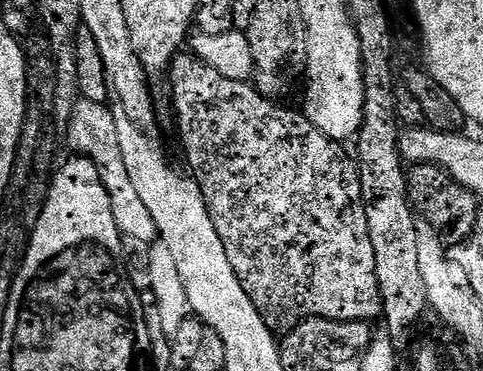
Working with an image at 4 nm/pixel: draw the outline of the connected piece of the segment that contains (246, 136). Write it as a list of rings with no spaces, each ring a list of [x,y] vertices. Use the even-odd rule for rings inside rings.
[[[194,56],[180,57],[174,63],[175,70],[175,110],[179,113],[179,132],[187,154],[187,162],[191,165],[190,173],[201,188],[205,202],[209,208],[209,216],[217,228],[217,236],[221,236],[221,244],[225,244],[225,252],[229,256],[229,264],[233,264],[233,272],[242,280],[243,287],[253,304],[263,313],[267,327],[272,332],[287,330],[295,332],[308,320],[326,320],[328,322],[370,323],[370,318],[379,318],[383,312],[383,295],[385,291],[379,286],[377,276],[377,256],[373,248],[373,240],[367,223],[367,208],[363,196],[363,184],[359,177],[359,168],[354,157],[346,154],[344,147],[331,138],[326,138],[318,130],[308,129],[308,134],[291,134],[282,138],[275,134],[275,117],[279,110],[270,106],[268,99],[260,94],[254,85],[247,82],[234,82],[212,66],[207,66]]]

